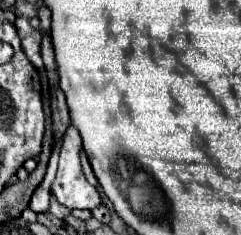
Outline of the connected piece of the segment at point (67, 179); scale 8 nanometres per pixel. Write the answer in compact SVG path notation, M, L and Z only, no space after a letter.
M74 126L68 128L68 134L64 136L62 150L60 150L60 162L58 172L52 184L52 194L58 198L58 202L70 210L74 208L88 208L94 210L102 204L102 198L98 190L88 184L82 166L80 166L80 152L82 140Z

